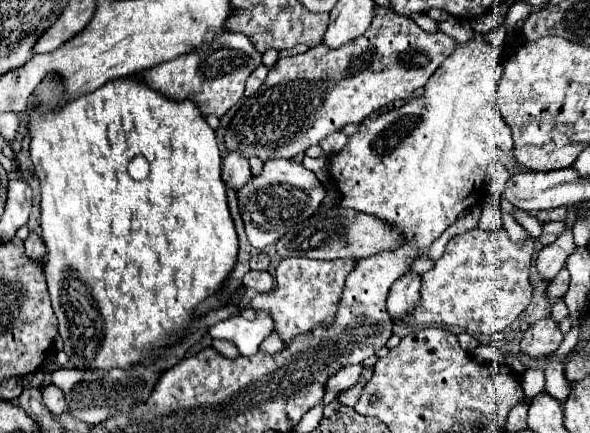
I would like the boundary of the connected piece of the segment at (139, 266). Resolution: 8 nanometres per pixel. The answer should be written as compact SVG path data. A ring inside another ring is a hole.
M50 73L42 79L38 89L32 93L28 101L26 111L26 125L30 129L30 155L34 173L40 179L42 189L42 241L46 245L46 283L50 301L54 307L54 313L60 323L60 337L64 339L64 351L70 357L70 365L80 369L112 369L112 367L130 367L132 363L138 363L140 359L152 357L156 351L168 345L174 333L182 333L192 323L192 311L194 307L208 297L208 293L214 293L232 273L238 253L238 237L234 229L234 221L230 217L228 199L226 199L226 185L220 179L220 149L214 137L214 131L204 121L204 115L200 113L198 105L190 99L172 101L166 95L148 89L146 81L134 79L132 75L108 81L100 89L80 95L76 99L66 99L64 93L64 81L60 75ZM134 155L144 155L150 163L150 175L144 181L134 181L126 165Z

